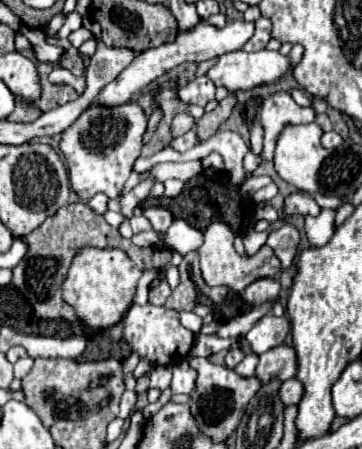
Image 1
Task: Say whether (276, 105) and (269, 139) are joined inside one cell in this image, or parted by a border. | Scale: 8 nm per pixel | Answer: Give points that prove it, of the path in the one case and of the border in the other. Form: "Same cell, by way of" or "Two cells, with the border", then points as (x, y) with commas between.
Same cell, by way of (272, 122)

